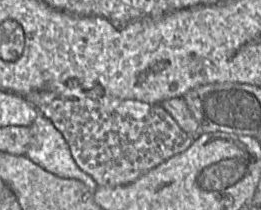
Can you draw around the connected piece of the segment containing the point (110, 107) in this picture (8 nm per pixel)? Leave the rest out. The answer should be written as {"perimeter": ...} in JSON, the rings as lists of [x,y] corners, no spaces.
{"perimeter":[[[69,81],[68,85],[63,84],[63,89],[32,92],[24,99],[39,113],[47,117],[60,131],[70,147],[74,161],[82,171],[94,179],[97,187],[130,184],[172,156],[187,150],[193,141],[159,104],[111,98],[106,96],[99,87],[87,90],[73,81]]]}

